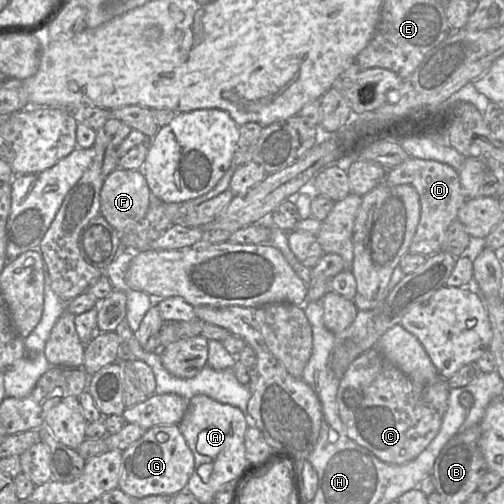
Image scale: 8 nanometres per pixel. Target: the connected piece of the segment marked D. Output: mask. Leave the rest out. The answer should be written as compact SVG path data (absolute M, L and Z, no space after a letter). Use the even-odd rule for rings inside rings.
M409 157L400 165L388 170L384 182L388 186L411 185L419 195L420 219L409 252L426 257L441 252L447 229L457 220L458 212L467 200L461 188L458 171L434 160Z

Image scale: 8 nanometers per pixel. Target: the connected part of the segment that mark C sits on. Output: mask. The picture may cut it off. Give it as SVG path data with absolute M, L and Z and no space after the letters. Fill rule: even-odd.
M373 347L349 365L340 380L337 404L340 419L350 439L371 451L379 460L401 465L415 459L436 437L447 409L449 392L447 380L440 377L432 384L418 384Z

